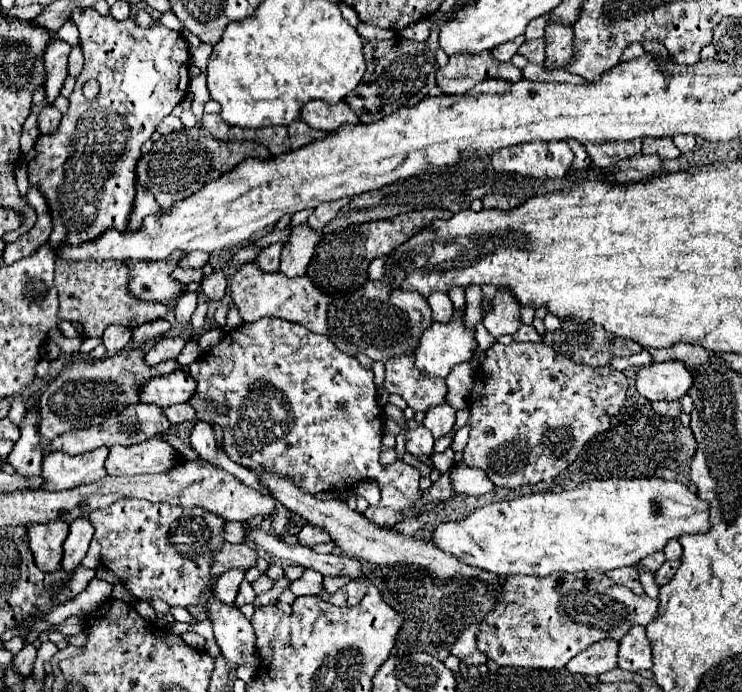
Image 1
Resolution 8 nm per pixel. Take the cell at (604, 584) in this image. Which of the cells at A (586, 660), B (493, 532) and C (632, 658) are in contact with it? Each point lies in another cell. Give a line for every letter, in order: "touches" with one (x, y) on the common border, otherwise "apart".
A: touches (589, 646)
B: touches (554, 572)
C: touches (630, 628)

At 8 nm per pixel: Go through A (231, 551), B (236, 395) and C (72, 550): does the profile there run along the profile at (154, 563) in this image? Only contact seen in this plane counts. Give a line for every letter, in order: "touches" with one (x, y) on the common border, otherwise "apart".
A: touches (213, 562)
B: apart
C: touches (92, 525)

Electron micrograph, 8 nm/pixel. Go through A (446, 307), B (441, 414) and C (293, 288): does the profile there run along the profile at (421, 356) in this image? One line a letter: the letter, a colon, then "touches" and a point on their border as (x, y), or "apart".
A: touches (443, 321)
B: apart
C: touches (421, 336)

